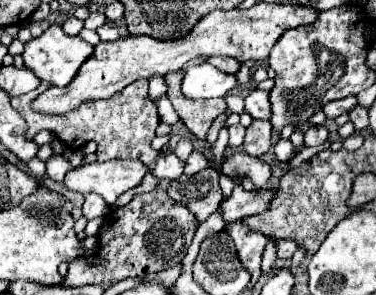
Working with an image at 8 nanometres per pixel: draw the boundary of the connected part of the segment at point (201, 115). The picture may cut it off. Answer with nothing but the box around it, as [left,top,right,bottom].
[166,69,228,141]

